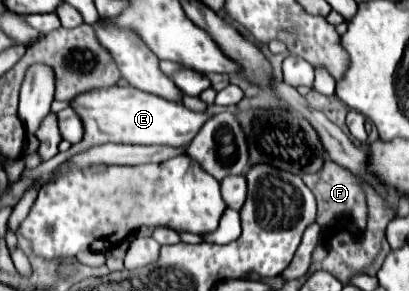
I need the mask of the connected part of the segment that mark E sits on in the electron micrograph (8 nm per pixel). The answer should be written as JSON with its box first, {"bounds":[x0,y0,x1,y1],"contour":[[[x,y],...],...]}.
{"bounds":[22,87,210,180],"contour":[[[104,87],[104,89],[92,89],[76,95],[70,101],[70,107],[76,111],[84,125],[84,137],[80,143],[72,145],[66,152],[59,152],[52,159],[40,164],[34,169],[25,169],[22,177],[30,177],[35,180],[43,175],[51,173],[72,155],[78,155],[94,145],[104,143],[130,143],[130,145],[170,145],[170,147],[186,147],[194,135],[200,131],[202,123],[210,119],[208,113],[194,113],[186,109],[182,103],[164,101],[162,97],[144,93],[136,87]]]}

